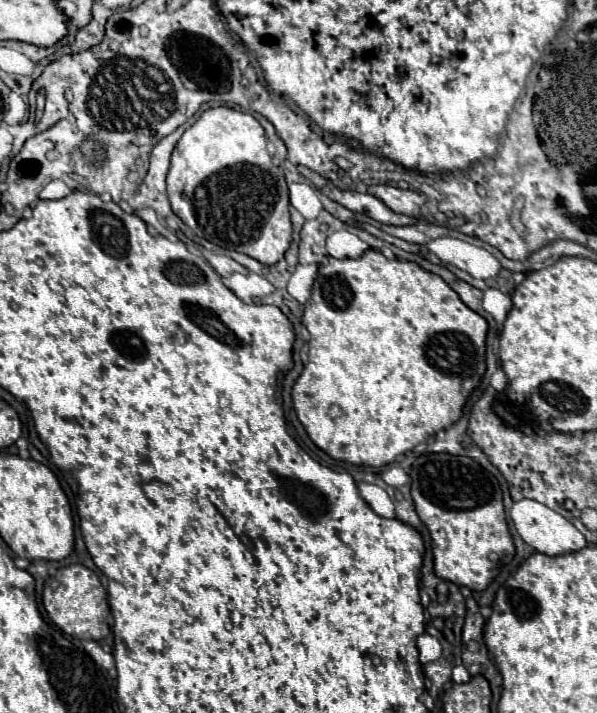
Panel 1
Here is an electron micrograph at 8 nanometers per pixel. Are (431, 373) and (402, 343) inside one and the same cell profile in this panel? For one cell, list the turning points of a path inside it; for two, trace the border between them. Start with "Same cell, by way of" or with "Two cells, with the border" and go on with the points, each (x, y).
Same cell, by way of (413, 361)

